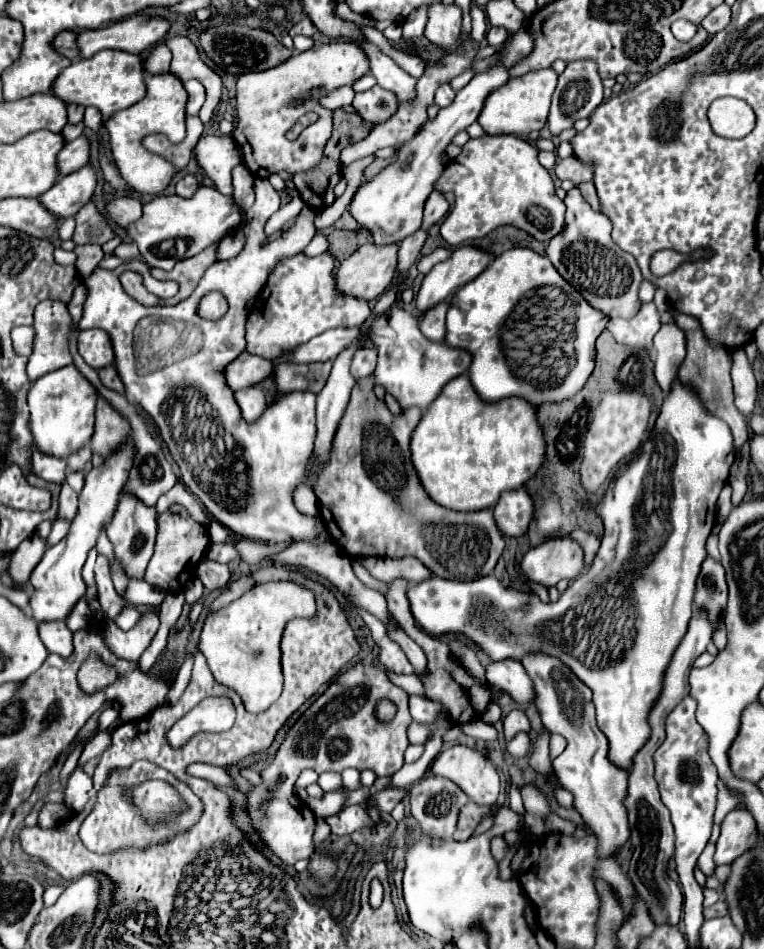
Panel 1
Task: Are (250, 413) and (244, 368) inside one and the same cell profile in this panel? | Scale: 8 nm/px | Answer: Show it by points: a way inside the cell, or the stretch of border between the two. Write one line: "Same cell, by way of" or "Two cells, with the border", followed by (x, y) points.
Two cells, with the border (234, 392), (246, 389), (247, 387), (258, 386)

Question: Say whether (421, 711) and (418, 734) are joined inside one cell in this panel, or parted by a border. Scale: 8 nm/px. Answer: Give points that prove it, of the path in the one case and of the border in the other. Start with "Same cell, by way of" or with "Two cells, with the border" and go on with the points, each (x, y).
Two cells, with the border (412, 722), (431, 724), (432, 722), (437, 721)

